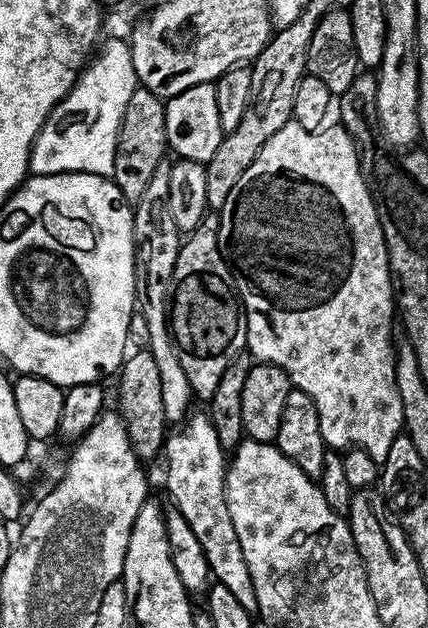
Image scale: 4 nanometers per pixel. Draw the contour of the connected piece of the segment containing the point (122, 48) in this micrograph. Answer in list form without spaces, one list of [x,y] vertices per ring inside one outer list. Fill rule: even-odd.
[[[119,38],[105,42],[84,66],[75,86],[53,107],[51,115],[37,132],[27,165],[31,174],[96,174],[111,178],[125,104],[129,104],[129,96],[133,96],[139,81],[133,72],[130,45]]]

